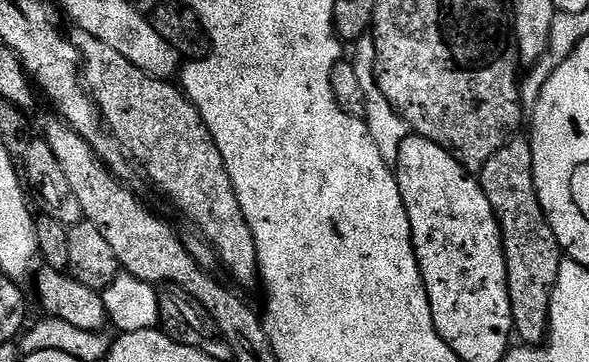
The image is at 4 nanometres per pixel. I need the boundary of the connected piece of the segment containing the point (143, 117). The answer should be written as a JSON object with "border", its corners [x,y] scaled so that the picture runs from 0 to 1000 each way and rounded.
{"border":[[[124,80],[121,91],[119,113],[129,130],[139,174],[141,235],[156,262],[182,367],[202,392],[205,414],[222,445],[226,436],[251,478],[253,497],[299,566],[301,586],[340,633],[338,655],[360,682],[370,724],[394,754],[396,773],[402,779],[399,787],[428,790],[433,779],[436,787],[441,732],[435,715],[435,677],[424,619],[418,619],[418,597],[411,597],[411,575],[404,564],[397,508],[384,475],[377,420],[370,420],[370,398],[363,398],[333,290],[304,235],[275,215],[258,215],[241,199],[241,188],[228,188],[214,155],[194,144],[194,133],[173,122],[173,110],[160,110],[160,99],[132,80]]]}

